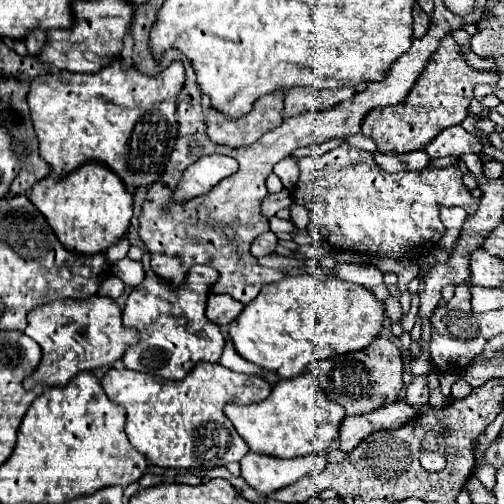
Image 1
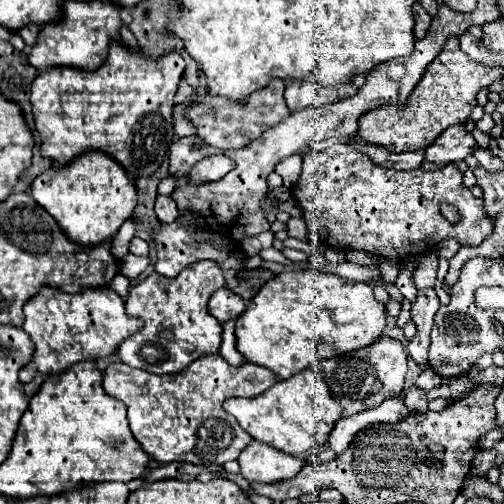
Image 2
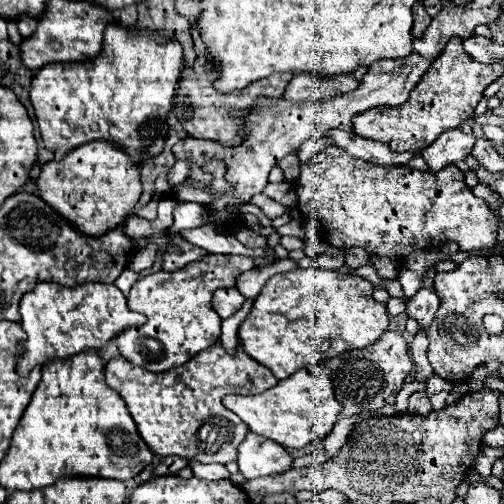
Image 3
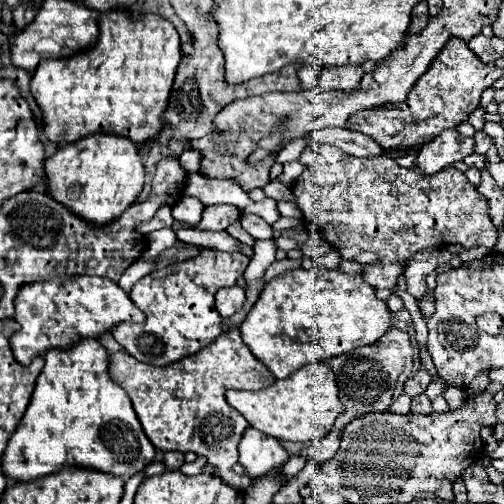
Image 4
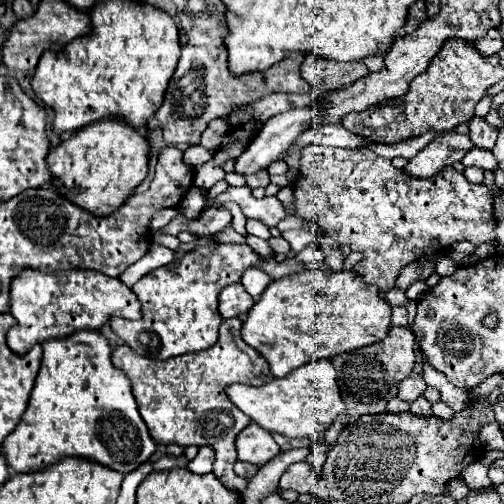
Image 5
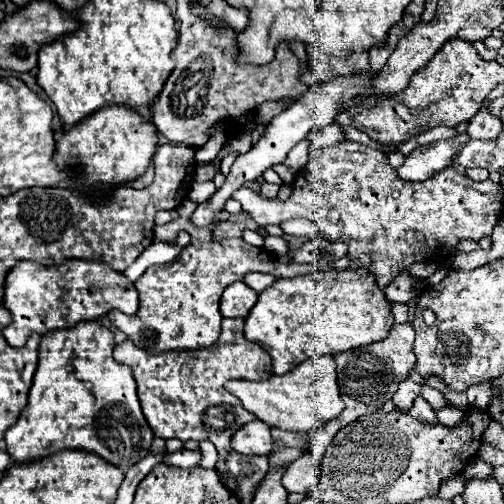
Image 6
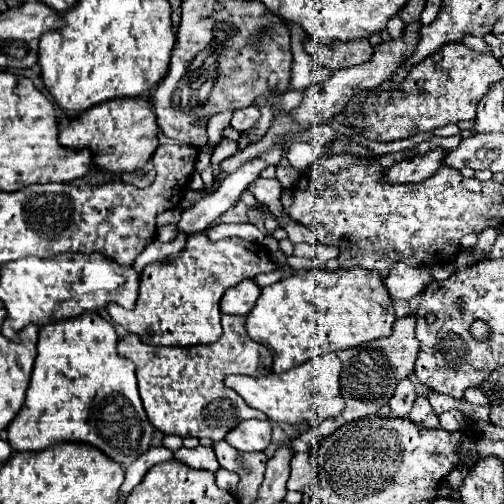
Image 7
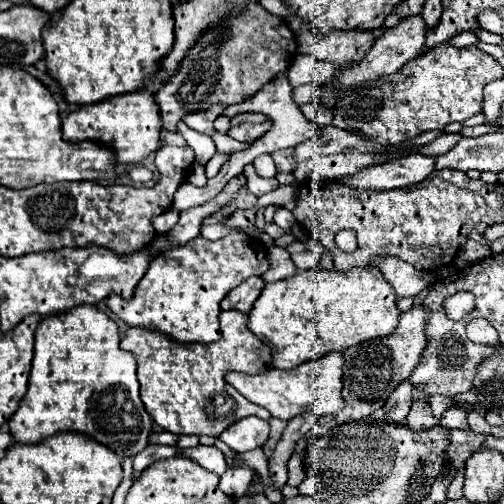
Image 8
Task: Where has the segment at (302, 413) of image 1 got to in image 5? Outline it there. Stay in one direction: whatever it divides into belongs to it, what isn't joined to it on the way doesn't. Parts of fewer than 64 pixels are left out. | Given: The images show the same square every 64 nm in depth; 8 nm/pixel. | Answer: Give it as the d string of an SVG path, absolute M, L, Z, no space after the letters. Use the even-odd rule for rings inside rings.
M328 358L308 362L284 378L272 378L264 386L230 384L226 386L226 392L228 398L256 424L268 432L278 432L290 438L322 434L332 424L332 420L344 412L344 402L336 384L336 370Z

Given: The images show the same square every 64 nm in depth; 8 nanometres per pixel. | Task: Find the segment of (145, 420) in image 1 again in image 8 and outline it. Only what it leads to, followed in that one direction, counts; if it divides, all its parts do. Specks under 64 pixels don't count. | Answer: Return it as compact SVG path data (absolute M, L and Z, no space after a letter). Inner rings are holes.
M236 310L222 312L220 314L222 338L212 344L182 344L158 330L150 330L144 326L128 328L126 336L120 342L120 348L132 352L138 360L140 398L158 426L174 434L218 436L224 428L228 428L230 424L244 416L260 416L264 420L270 418L270 414L264 408L248 402L238 390L234 390L224 380L224 374L230 370L258 374L264 372L272 362L270 348L260 338L256 338L256 334L252 334L246 324L248 316L244 312Z

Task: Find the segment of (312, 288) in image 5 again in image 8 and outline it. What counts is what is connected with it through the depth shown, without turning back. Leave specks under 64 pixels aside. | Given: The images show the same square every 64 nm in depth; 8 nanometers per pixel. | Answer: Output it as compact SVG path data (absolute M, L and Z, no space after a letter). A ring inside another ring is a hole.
M318 266L306 272L298 272L290 278L278 280L274 284L266 284L248 316L250 316L248 328L258 338L266 340L268 346L272 348L272 366L288 370L302 362L320 358L328 352L344 352L346 348L356 346L360 342L392 334L392 330L398 326L400 312L396 308L396 294L392 292L392 286L384 280L380 268L368 266L338 272L324 270Z

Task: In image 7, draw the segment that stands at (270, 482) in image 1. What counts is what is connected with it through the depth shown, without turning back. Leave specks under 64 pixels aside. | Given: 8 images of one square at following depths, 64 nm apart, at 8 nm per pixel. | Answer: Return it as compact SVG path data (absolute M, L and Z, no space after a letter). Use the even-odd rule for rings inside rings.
M244 420L224 438L230 446L240 452L258 452L270 444L270 422Z

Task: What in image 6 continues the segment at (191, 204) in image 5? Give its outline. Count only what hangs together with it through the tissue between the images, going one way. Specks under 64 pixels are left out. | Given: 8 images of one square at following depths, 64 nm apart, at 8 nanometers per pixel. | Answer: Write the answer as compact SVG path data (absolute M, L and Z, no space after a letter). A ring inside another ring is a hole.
M206 180L206 182L194 182L194 186L192 186L188 198L194 200L196 204L200 204L200 202L204 202L206 198L210 198L214 192L216 192L216 186L214 186L212 180Z

